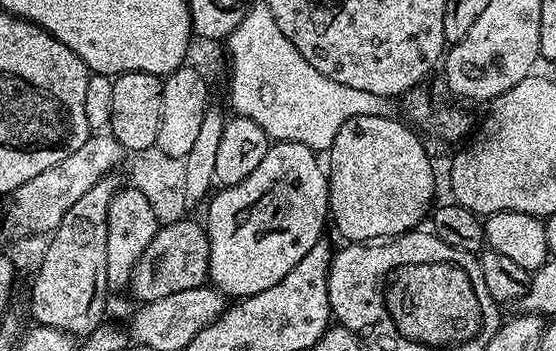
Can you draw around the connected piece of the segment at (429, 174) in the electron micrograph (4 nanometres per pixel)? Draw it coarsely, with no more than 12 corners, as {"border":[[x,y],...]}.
{"border":[[356,116],[326,151],[345,243],[417,229],[436,174],[399,117]]}

